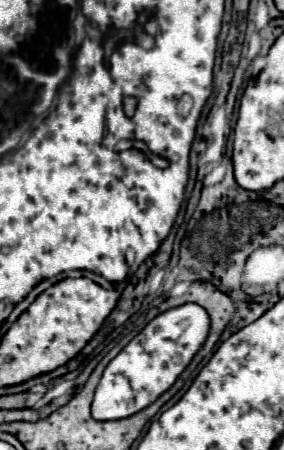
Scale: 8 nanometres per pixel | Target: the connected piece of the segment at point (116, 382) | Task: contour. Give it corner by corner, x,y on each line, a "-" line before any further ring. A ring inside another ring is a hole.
182,304
156,316
130,344
106,366
92,400
92,418
100,422
128,418
164,394
190,364
208,336
210,320
198,304

